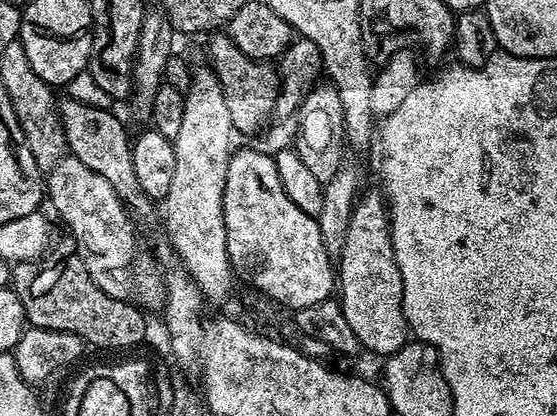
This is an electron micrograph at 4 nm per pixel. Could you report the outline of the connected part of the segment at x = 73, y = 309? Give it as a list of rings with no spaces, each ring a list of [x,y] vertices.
[[[82,256],[65,258],[63,266],[56,273],[45,274],[39,285],[43,293],[35,289],[21,293],[25,315],[34,328],[69,331],[88,346],[96,345],[99,349],[131,349],[142,343],[147,333],[144,310],[138,304],[130,305],[130,300],[105,295]]]

